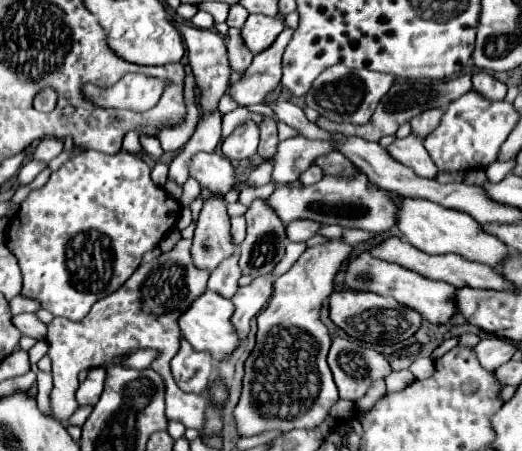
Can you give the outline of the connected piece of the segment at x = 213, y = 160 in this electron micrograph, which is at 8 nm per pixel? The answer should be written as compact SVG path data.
M215 152L195 154L189 162L189 176L215 194L227 194L235 184L231 162Z

